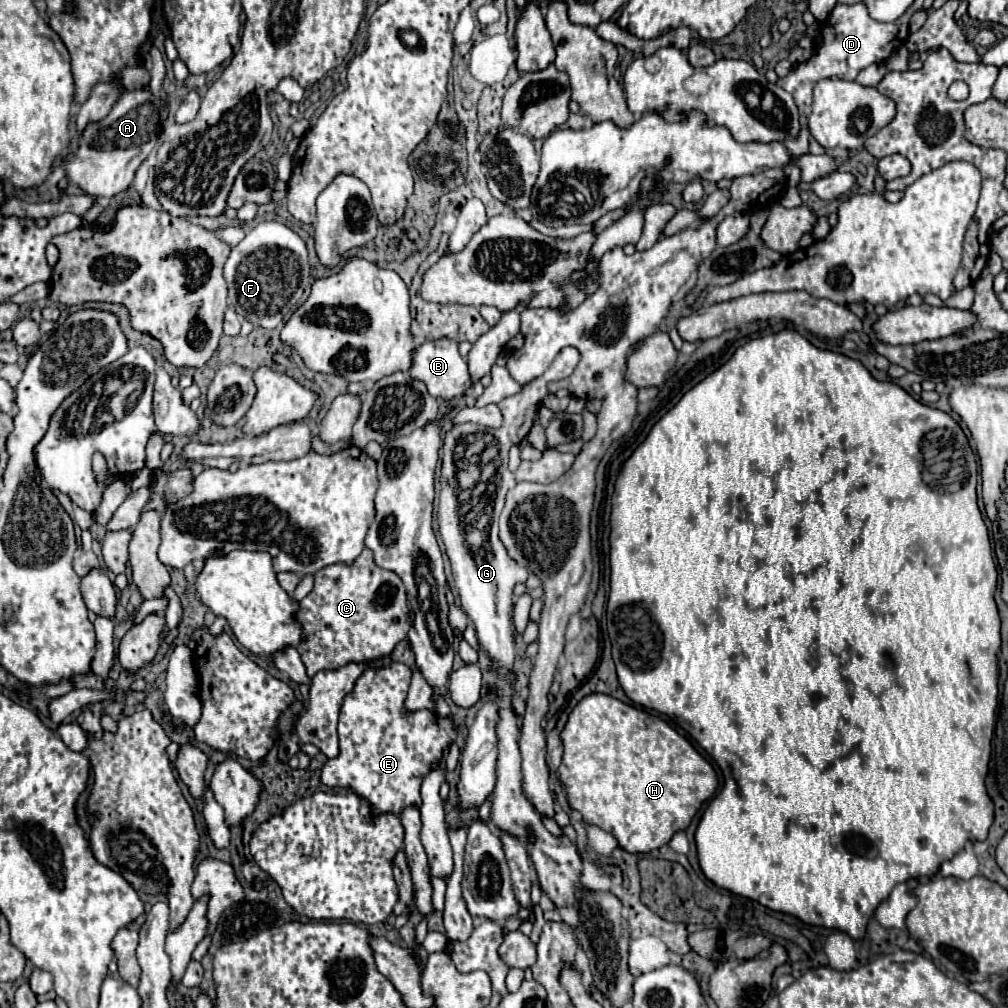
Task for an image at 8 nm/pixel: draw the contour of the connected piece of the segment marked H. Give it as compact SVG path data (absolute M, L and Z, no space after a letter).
M585 695L569 713L561 731L563 765L559 779L565 785L571 809L579 811L583 821L611 833L619 847L629 853L651 853L671 841L677 831L687 829L699 807L713 797L717 775L707 759L663 719L627 705L611 695Z

